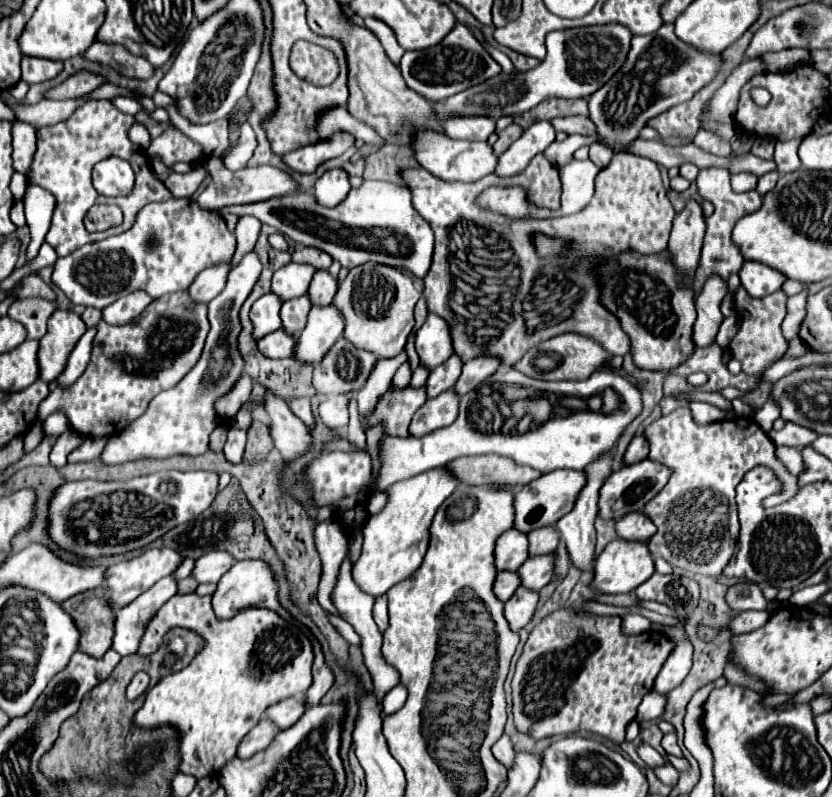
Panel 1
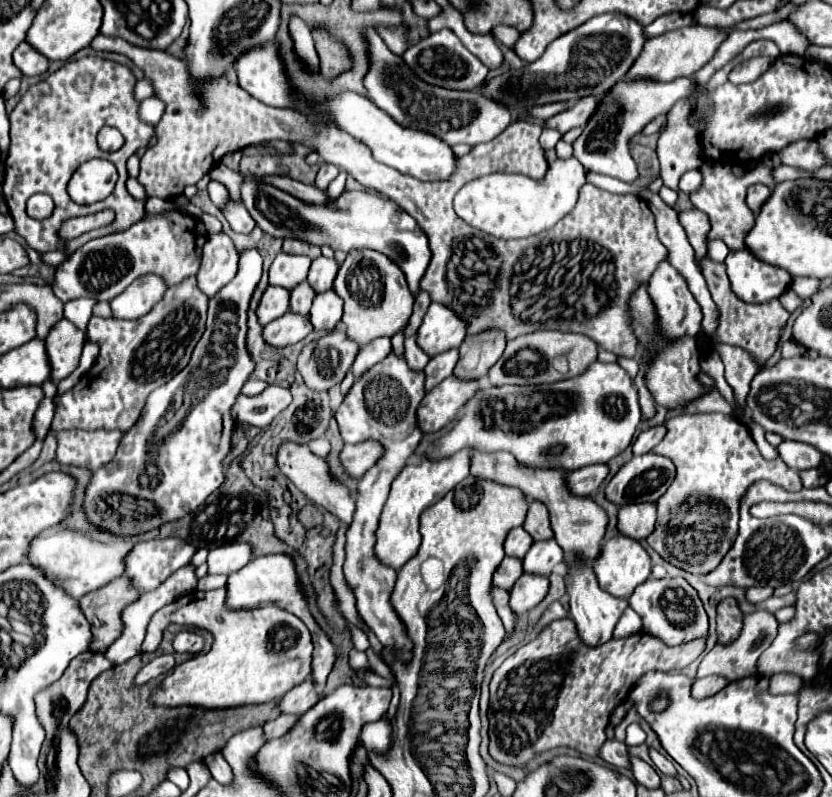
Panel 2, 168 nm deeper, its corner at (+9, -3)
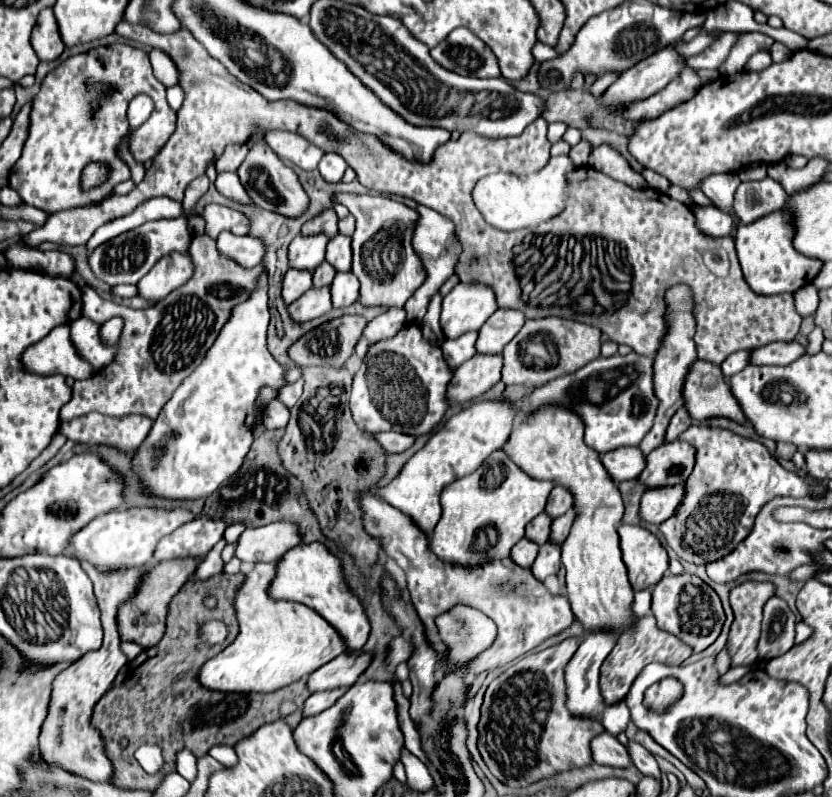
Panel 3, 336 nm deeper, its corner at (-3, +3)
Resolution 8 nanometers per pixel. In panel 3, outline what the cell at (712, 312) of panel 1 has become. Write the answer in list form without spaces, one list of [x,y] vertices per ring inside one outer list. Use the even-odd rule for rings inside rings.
[[[692,205],[690,207],[696,213],[698,229],[712,237],[724,237],[732,233],[732,217],[724,211],[720,211],[714,205]]]

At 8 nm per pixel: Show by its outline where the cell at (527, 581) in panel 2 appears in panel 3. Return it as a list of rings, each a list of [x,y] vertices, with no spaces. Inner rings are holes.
[[[546,543],[540,547],[540,553],[532,565],[534,577],[542,583],[548,575],[556,575],[560,569],[560,545]]]

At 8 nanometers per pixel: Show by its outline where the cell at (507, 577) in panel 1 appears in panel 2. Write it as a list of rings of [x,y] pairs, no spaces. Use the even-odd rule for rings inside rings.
[[[504,557],[502,565],[494,573],[494,585],[502,589],[512,589],[512,585],[518,581],[518,577],[524,573],[522,559],[516,557]]]

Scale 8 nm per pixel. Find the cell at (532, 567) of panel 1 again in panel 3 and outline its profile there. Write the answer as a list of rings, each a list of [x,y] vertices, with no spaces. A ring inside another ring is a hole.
[[[568,511],[568,513],[562,515],[560,519],[554,519],[554,523],[552,523],[552,533],[550,533],[548,543],[558,543],[558,545],[560,545],[560,543],[566,539],[566,535],[570,533],[572,521],[574,521],[574,511]]]

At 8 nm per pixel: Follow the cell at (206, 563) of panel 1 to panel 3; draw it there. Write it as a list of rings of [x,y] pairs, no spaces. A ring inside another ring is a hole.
[[[270,523],[264,527],[244,529],[236,543],[236,557],[242,563],[274,563],[290,547],[298,545],[302,539],[294,523]]]

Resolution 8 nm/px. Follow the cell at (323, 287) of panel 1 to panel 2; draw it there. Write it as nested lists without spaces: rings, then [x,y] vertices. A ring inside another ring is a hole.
[[[322,255],[322,257],[312,261],[310,273],[308,273],[308,281],[310,281],[312,289],[316,293],[320,293],[320,291],[332,289],[336,273],[338,273],[338,261],[336,259],[328,259],[328,257]]]

